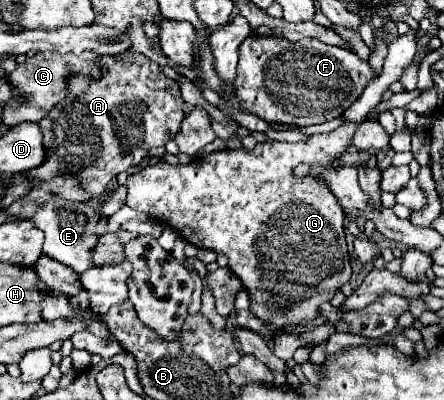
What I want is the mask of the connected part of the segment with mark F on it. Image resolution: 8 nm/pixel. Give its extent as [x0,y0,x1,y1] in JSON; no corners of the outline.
[234,35,372,127]

